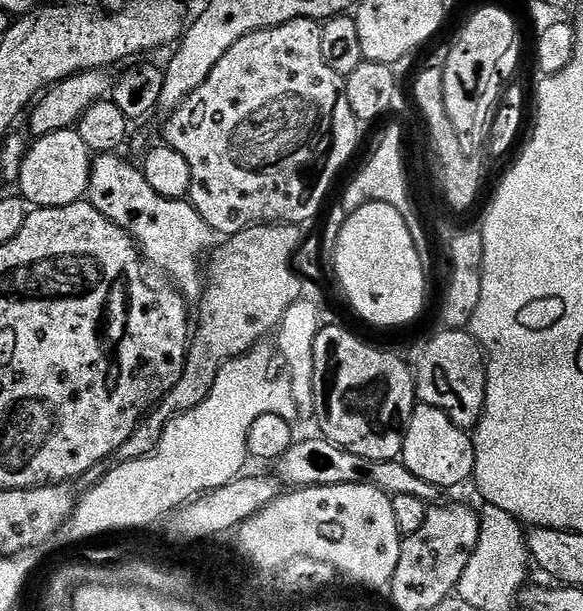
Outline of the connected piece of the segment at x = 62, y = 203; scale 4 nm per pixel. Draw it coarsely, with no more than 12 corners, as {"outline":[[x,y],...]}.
{"outline":[[76,128],[36,138],[16,188],[30,206],[89,192],[91,154]]}

